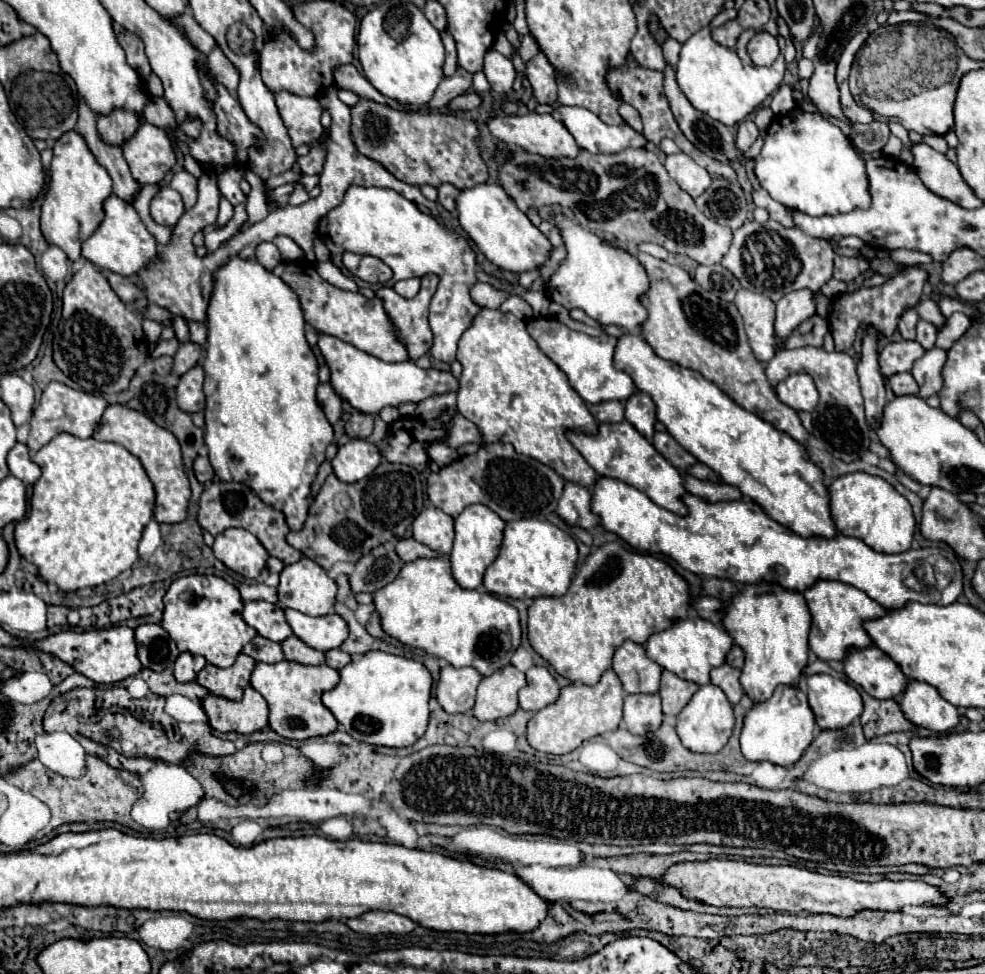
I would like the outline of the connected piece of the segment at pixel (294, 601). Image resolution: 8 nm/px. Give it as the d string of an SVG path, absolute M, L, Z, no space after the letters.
M301 558L295 564L287 564L283 572L279 574L279 586L277 586L277 606L279 608L293 608L309 616L325 616L333 610L337 594L337 584L333 578L327 576L327 572L313 560Z

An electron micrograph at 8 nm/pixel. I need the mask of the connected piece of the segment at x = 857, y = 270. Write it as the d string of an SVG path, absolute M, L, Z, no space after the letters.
M837 256L835 258L835 274L833 274L833 278L841 280L841 282L851 282L865 270L869 270L869 262L867 260Z

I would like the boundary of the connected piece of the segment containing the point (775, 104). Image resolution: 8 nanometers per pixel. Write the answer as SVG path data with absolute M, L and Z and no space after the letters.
M783 84L783 86L775 92L775 96L773 96L773 100L771 100L771 110L773 110L775 116L783 116L783 114L791 112L793 108L795 108L793 90L791 90L791 86Z

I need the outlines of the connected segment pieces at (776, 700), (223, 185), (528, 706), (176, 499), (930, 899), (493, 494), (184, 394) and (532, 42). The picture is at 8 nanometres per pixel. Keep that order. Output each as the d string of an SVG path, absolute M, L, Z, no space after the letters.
M777 686L773 696L765 702L753 704L753 708L745 714L743 730L741 730L741 752L751 762L769 760L779 766L795 764L805 748L813 740L815 716L807 704L807 696L797 686Z
M231 166L231 168L227 168L223 174L219 174L219 190L221 190L221 194L233 204L233 206L237 206L237 204L245 204L247 202L247 196L241 192L241 188L239 188L239 182L241 182L241 178L243 178L243 168L237 168L237 166Z
M531 666L525 676L527 686L519 692L519 708L537 712L557 700L559 686L545 666Z
M115 404L115 406L107 406L107 410L103 412L101 424L93 432L93 438L103 440L103 442L115 442L115 444L123 446L125 450L129 450L135 458L139 458L139 462L143 464L143 468L155 488L155 510L153 510L155 522L175 524L175 522L185 520L191 488L189 488L189 480L183 472L179 442L169 430L157 426L151 418L147 418L145 414L141 414L137 410Z
M711 858L705 862L681 862L669 866L663 884L673 886L683 898L697 900L711 906L755 906L771 910L787 910L791 914L811 912L811 914L833 914L833 916L853 916L859 910L885 910L895 912L903 906L941 906L947 900L943 894L925 882L857 882L847 876L809 872L797 866L765 866L745 860L719 860Z
M495 442L483 444L479 452L463 456L439 472L431 472L427 478L427 496L433 506L441 508L453 518L457 518L463 508L471 504L483 504L499 514L505 522L521 518L545 520L545 516L557 510L563 484L565 480L551 466L517 454L511 444Z
M193 366L189 372L185 372L185 376L179 378L177 384L177 406L187 412L201 412L205 408L205 394L203 394L203 368L201 366Z
M527 34L527 36L523 36L523 40L521 40L521 46L519 46L519 56L521 56L521 60L523 62L529 62L533 56L537 56L539 54L539 44L537 44L537 40L531 36L531 34Z

